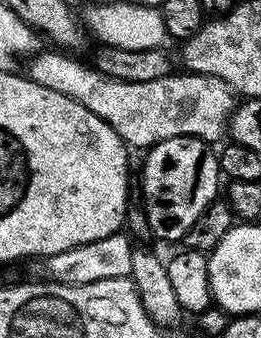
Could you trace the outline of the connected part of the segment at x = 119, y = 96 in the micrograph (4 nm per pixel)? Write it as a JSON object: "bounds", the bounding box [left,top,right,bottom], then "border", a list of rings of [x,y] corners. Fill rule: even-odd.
{"bounds":[25,52,236,151],"border":[[[36,52],[25,69],[26,76],[33,83],[41,83],[41,87],[49,87],[49,91],[69,95],[69,99],[81,103],[81,107],[89,107],[97,119],[105,119],[105,123],[117,131],[124,145],[136,145],[140,151],[174,137],[199,137],[215,143],[222,133],[224,136],[231,114],[235,112],[236,94],[216,77],[173,71],[165,79],[153,79],[153,83],[125,83],[115,81],[90,64],[82,65],[70,52],[51,52],[55,53]]]}

